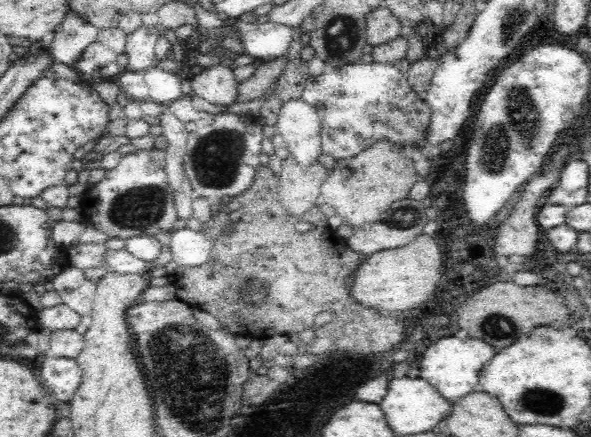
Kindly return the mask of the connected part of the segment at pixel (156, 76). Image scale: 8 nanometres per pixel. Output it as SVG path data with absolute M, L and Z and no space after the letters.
M157 65L144 71L146 84L151 89L151 102L167 105L187 94L187 77L163 71Z

